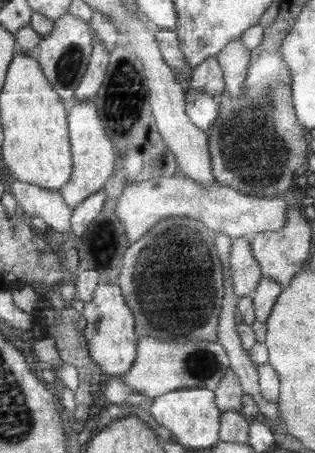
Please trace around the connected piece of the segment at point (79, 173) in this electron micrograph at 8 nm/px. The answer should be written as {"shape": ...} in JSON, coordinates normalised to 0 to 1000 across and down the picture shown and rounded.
{"shape":[[[248,221],[225,238],[219,265],[235,336],[235,389],[190,422],[216,455],[235,464],[298,426],[324,419],[337,411],[330,402],[356,393],[356,384],[368,380],[368,336],[337,274],[324,274],[330,265],[302,225],[267,227]]]}

